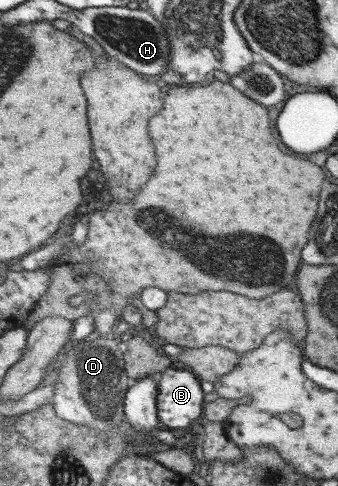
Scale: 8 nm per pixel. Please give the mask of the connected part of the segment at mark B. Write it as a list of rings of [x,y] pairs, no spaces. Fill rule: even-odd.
[[[169,367],[162,373],[158,407],[166,428],[189,428],[205,412],[201,380],[185,369]]]

